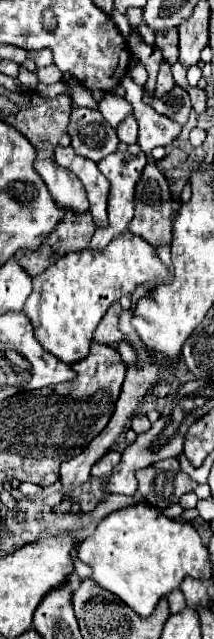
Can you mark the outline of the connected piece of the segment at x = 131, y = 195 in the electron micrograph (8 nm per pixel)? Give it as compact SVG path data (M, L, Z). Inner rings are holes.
M113 152L109 156L105 156L97 166L101 170L101 174L109 180L111 184L111 192L109 192L109 226L107 228L97 228L93 238L91 238L91 248L103 248L107 246L113 238L117 238L119 234L123 234L129 226L129 222L133 220L133 212L135 212L135 186L141 180L141 172L147 164L147 156L143 152L139 154L129 154L129 152Z

